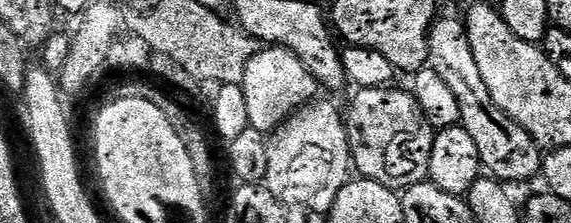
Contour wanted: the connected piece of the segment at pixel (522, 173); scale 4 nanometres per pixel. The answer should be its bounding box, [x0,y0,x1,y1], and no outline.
[427,17,542,184]

